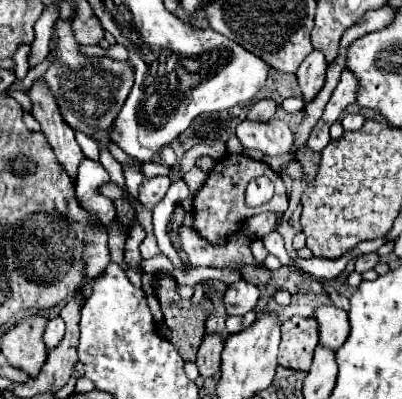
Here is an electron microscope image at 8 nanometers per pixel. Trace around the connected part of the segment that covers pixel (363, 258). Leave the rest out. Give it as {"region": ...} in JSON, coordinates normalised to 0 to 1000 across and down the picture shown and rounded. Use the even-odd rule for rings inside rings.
{"region":[[[908,634],[908,639],[893,639],[888,654],[883,654],[883,679],[908,684],[908,679],[928,674],[938,659],[943,659],[943,639],[938,639],[938,634]]]}

